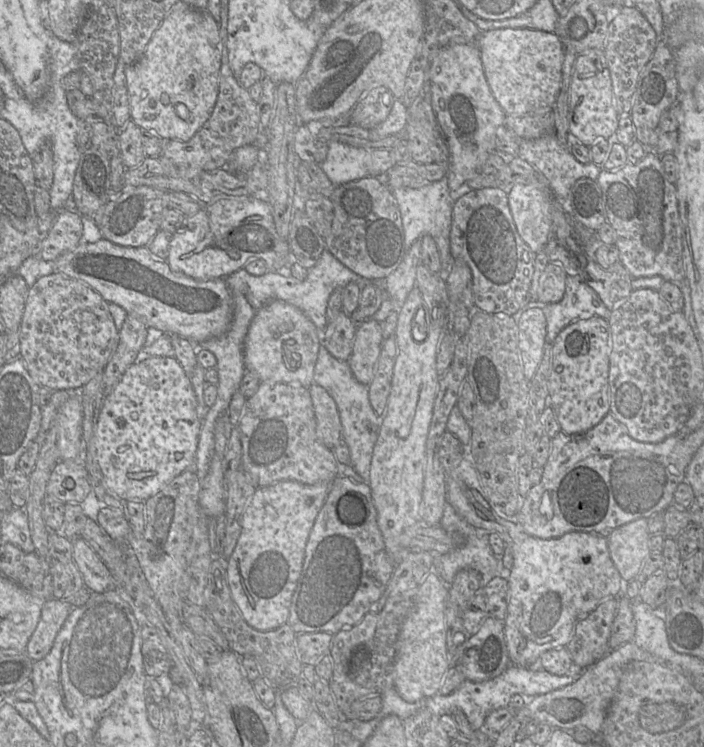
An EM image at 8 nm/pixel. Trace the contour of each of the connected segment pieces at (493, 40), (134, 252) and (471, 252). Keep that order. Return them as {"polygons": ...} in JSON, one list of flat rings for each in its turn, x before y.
{"polygons":[[[501,28,482,32,477,40,491,92,506,115,543,115,552,111,561,88,565,48,554,32]],[[101,238,100,240,94,243,79,243,74,249,63,253,54,262,46,265,46,267,48,268,48,270,60,272,69,277,78,279,86,283,92,289,97,291,107,302,115,303,121,306,128,315,132,315,139,318,145,325,147,325,147,327,149,327,149,329,152,331,152,335,156,334,155,332,164,332,171,335,179,335,191,341,194,344,199,344,207,339,221,336,228,330,232,322,233,318,232,298,229,288,225,282,225,278,200,281,193,279,185,274,174,272,171,270,169,264,167,263,167,260,159,260,155,258,149,251,148,247,146,246,143,247,121,246,105,238]],[[501,188,472,189,454,201,450,251,455,260,465,262,472,272,473,299,478,310,514,315,522,307,529,294,536,253,519,236,508,205,508,196]]]}

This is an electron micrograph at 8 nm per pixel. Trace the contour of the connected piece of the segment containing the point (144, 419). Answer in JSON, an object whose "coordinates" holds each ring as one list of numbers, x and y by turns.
{"coordinates":[[153,356,135,361,126,369,113,391,104,398,92,437,103,486,123,501,145,501,181,473,196,473,201,427,190,375,185,373,178,360,170,356]]}

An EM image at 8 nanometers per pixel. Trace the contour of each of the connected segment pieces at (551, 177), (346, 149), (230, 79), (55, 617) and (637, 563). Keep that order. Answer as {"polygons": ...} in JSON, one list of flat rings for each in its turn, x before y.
{"polygons":[[[555,133,546,134,536,139,521,138,518,157,537,168,546,177,553,192,553,197,556,197,560,202,567,201,572,186,578,179,590,178,597,180,602,170,601,166,593,162,582,164,577,161,570,151,569,144,561,144]],[[335,140,327,142,328,153,320,167,334,185,369,176,367,155,370,150]],[[223,45,219,76,219,94,206,126,234,150,254,144,260,132,258,104,251,98,248,90,235,78,229,65,228,48,227,46,223,47]],[[55,597,45,600,37,627,25,650,33,661,41,660,49,653,71,609,72,606,66,600]],[[640,518,615,529,608,537,611,559,622,579,636,579,651,554,648,519]]]}

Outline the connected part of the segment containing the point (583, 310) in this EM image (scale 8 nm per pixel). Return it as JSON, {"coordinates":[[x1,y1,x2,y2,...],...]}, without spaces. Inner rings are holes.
{"coordinates":[[567,275,565,293,561,301,543,306,547,322,547,342,553,343,557,335,569,324,592,316,608,320,611,310,599,295,580,277]]}

